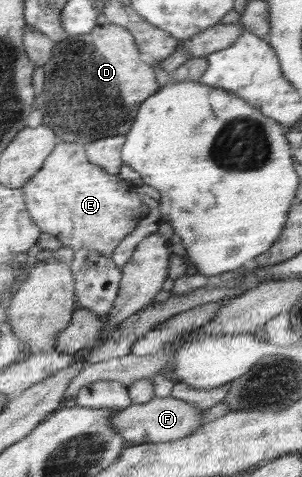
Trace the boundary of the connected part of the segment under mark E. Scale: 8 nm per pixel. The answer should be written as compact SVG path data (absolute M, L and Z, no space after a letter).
M59 143L61 145L54 148L42 169L21 189L27 191L26 207L31 207L34 222L42 228L43 233L53 234L63 247L70 247L74 252L82 248L91 249L111 259L115 251L127 243L127 235L131 235L131 231L139 231L139 223L143 223L143 219L151 219L149 207L141 201L143 191L139 191L140 183L119 178L98 164L87 161L83 144Z

